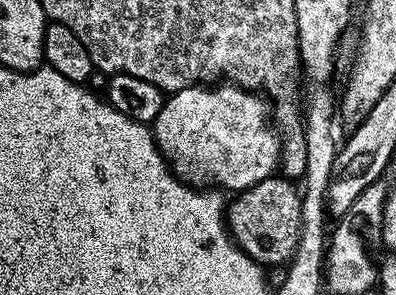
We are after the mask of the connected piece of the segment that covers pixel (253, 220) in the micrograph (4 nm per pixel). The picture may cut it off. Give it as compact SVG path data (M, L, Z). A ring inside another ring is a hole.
M273 174L239 193L227 205L226 223L233 241L251 260L261 266L287 265L298 246L302 230L302 192L291 179L283 174Z

